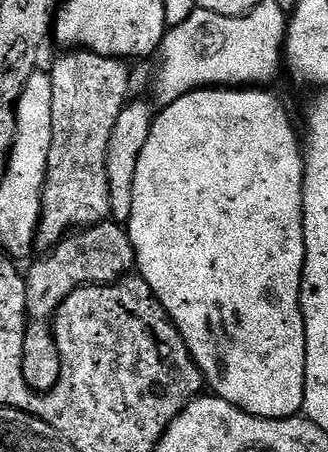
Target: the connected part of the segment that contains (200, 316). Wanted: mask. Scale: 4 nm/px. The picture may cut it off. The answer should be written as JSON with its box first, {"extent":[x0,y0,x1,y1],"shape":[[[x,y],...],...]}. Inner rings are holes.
{"extent":[127,87,305,421],"shape":[[[210,87],[197,89],[194,93],[183,95],[175,99],[175,103],[164,106],[154,116],[153,126],[149,132],[147,144],[143,146],[143,155],[139,155],[139,167],[135,167],[135,200],[131,203],[131,219],[127,223],[129,238],[133,244],[133,250],[137,256],[135,262],[136,272],[149,284],[151,291],[159,299],[162,307],[168,311],[169,318],[177,324],[181,337],[187,343],[189,353],[195,364],[201,368],[201,374],[205,376],[205,384],[216,396],[227,399],[235,407],[239,407],[244,413],[251,413],[259,417],[270,417],[276,421],[282,421],[285,417],[295,417],[302,412],[303,395],[305,394],[305,324],[301,314],[301,280],[303,279],[303,267],[305,266],[305,232],[303,231],[303,191],[305,190],[305,155],[303,141],[299,136],[299,129],[293,126],[291,118],[285,114],[285,105],[270,90],[265,87]]]}

